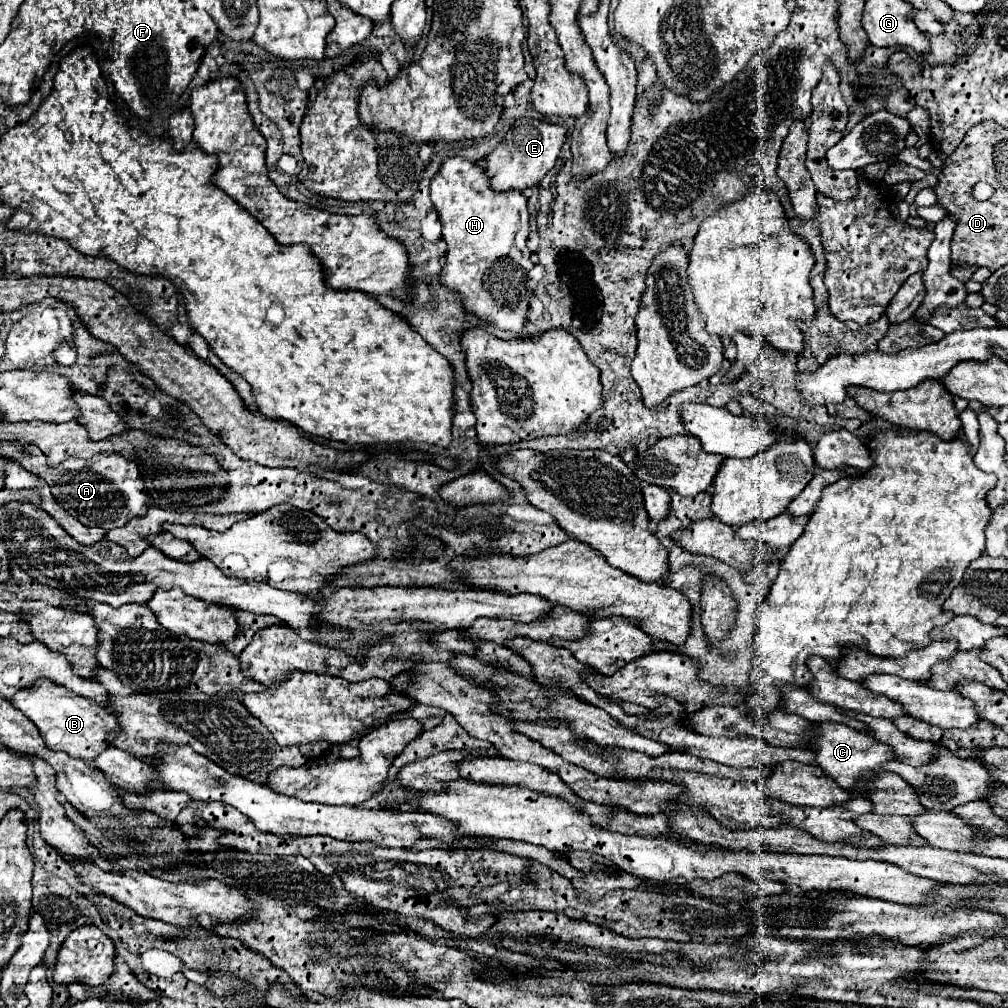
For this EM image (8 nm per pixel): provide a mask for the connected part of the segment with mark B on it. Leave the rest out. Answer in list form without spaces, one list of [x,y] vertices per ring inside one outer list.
[[[37,680],[31,688],[21,688],[11,700],[11,704],[39,728],[47,748],[63,750],[69,756],[81,760],[93,760],[101,752],[101,748],[109,746],[105,736],[117,730],[115,718],[103,706],[93,700],[71,694],[65,686],[53,684],[49,680]]]

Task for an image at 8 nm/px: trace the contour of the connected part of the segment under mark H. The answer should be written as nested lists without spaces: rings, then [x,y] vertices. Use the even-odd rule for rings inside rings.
[[[455,156],[447,158],[437,176],[431,180],[431,200],[443,226],[443,240],[447,242],[447,262],[441,270],[441,286],[461,296],[467,314],[489,320],[493,326],[499,326],[503,330],[523,334],[527,322],[525,312],[529,310],[529,300],[535,296],[527,286],[529,270],[535,264],[531,262],[531,252],[527,248],[529,212],[525,196],[521,192],[493,192],[481,166]]]

